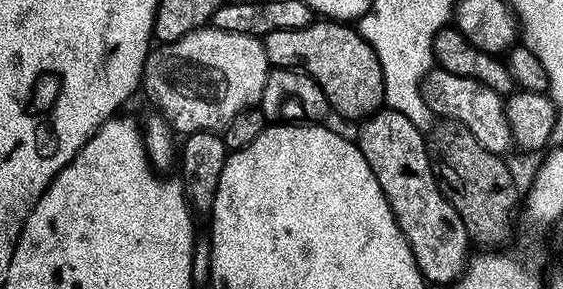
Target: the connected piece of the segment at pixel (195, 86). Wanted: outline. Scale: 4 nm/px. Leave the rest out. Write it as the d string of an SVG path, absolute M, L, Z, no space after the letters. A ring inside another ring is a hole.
M209 25L186 33L186 37L178 41L161 43L155 49L149 50L148 59L144 62L142 87L143 90L148 90L149 97L156 102L155 110L164 116L173 132L181 136L195 131L219 132L228 124L230 117L242 113L242 109L259 104L269 70L264 44L257 36L226 33Z

